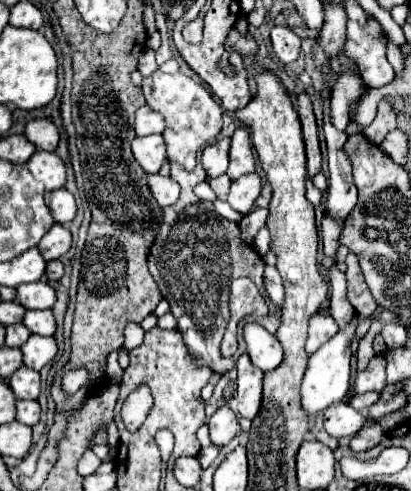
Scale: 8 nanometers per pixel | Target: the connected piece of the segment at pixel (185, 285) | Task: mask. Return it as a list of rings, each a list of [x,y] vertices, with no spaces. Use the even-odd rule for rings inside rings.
[[[199,157],[196,168],[192,172],[184,170],[176,162],[170,162],[170,178],[174,182],[178,182],[182,190],[180,190],[180,198],[176,200],[176,204],[162,208],[160,230],[158,230],[158,236],[154,238],[154,242],[150,246],[150,252],[148,252],[148,270],[154,276],[162,298],[168,300],[170,312],[178,320],[178,330],[184,336],[184,344],[186,344],[190,356],[196,358],[198,366],[208,366],[216,374],[222,376],[222,374],[226,374],[226,372],[235,367],[240,355],[247,350],[246,343],[243,339],[243,330],[239,330],[239,346],[236,354],[229,358],[224,358],[220,354],[220,342],[222,342],[222,336],[224,336],[224,330],[226,330],[226,324],[228,324],[228,314],[230,314],[230,310],[228,310],[230,282],[234,278],[248,276],[258,286],[258,290],[266,296],[264,282],[262,282],[264,280],[264,266],[266,264],[264,264],[264,260],[250,246],[242,246],[240,244],[240,232],[238,232],[238,224],[236,222],[230,222],[230,220],[218,216],[216,210],[214,210],[214,206],[212,206],[212,202],[204,202],[204,200],[200,200],[192,192],[198,182],[204,182],[206,180],[206,172],[204,172],[201,157]]]

